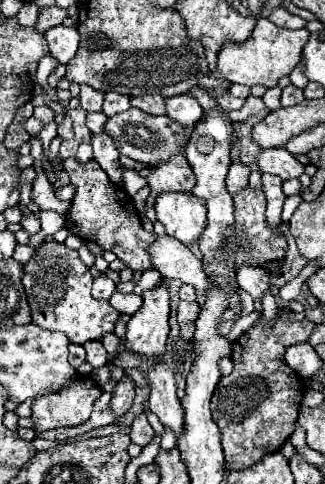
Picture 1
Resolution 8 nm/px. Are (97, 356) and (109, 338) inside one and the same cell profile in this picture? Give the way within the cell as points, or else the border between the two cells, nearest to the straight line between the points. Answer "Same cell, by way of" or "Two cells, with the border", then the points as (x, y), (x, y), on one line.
Two cells, with the border (101, 341), (102, 345), (104, 345), (106, 351), (108, 352), (110, 361)

